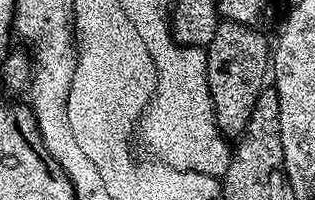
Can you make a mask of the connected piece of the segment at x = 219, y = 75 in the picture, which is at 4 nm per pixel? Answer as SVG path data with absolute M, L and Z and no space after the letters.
M219 22L216 37L212 37L210 46L205 48L208 61L208 89L214 106L214 116L227 140L237 140L252 117L252 109L256 106L256 97L260 97L263 87L268 83L268 72L272 67L272 43L258 32L259 28L244 23Z

